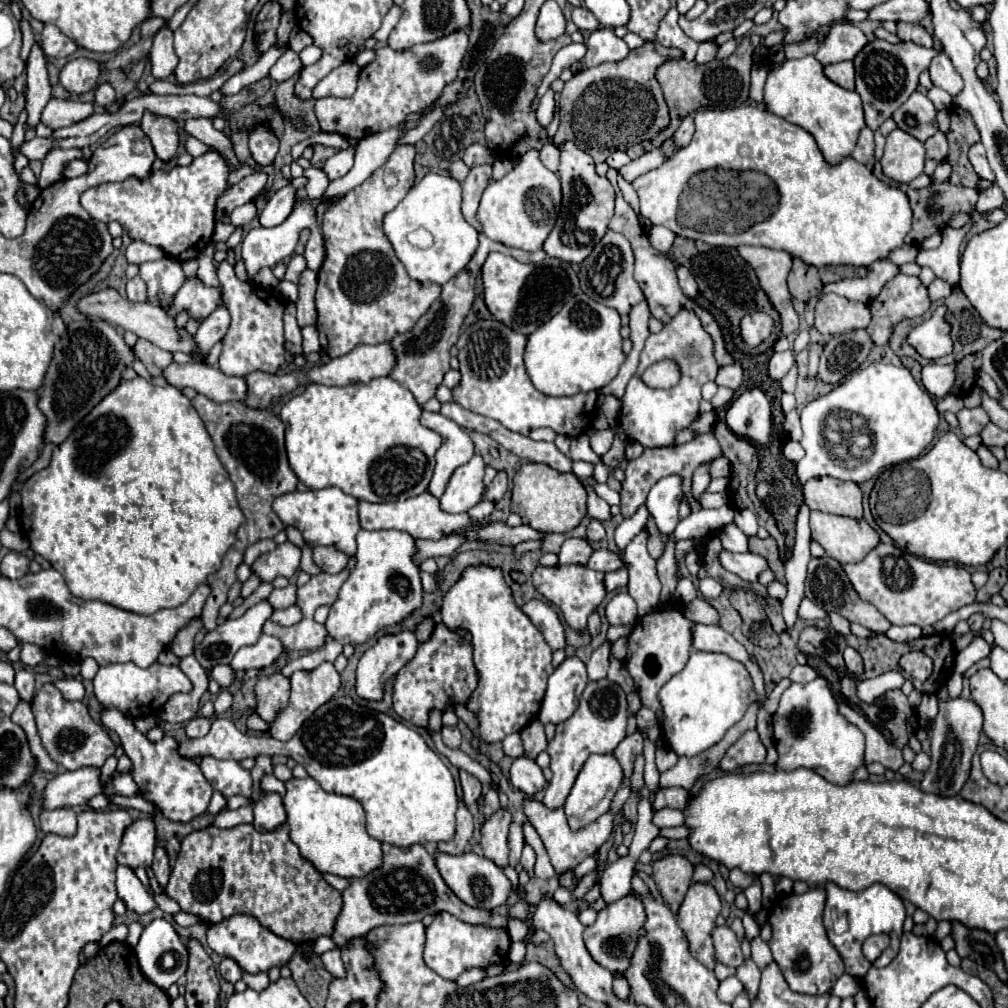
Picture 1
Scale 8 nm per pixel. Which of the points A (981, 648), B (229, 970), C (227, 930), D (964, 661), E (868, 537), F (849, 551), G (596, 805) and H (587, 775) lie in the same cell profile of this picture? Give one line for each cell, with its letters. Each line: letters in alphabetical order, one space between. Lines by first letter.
A D
B
C
E F
G H

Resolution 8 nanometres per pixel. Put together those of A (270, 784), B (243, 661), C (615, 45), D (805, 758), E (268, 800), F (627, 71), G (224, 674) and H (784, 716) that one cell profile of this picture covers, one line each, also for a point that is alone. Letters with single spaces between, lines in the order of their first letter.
A
B
C
D H
E
F
G

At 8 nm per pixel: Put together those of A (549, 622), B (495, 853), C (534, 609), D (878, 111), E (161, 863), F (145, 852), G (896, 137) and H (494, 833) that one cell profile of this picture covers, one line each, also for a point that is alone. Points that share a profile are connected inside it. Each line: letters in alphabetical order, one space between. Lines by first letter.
A C
B H
D
E
F
G

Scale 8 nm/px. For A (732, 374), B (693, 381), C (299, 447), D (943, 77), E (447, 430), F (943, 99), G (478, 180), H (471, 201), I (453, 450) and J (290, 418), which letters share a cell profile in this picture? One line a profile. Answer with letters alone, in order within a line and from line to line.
A
B
C J
D
E I
F
G H

